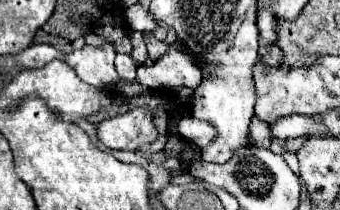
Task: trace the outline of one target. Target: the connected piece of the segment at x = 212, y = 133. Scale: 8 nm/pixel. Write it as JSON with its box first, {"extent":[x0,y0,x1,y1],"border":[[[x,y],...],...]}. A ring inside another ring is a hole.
{"extent":[176,116,216,148],"border":[[[194,116],[178,118],[176,130],[178,130],[180,136],[194,142],[199,148],[204,148],[216,138],[216,130],[210,124],[204,124],[204,122],[196,120]]]}

